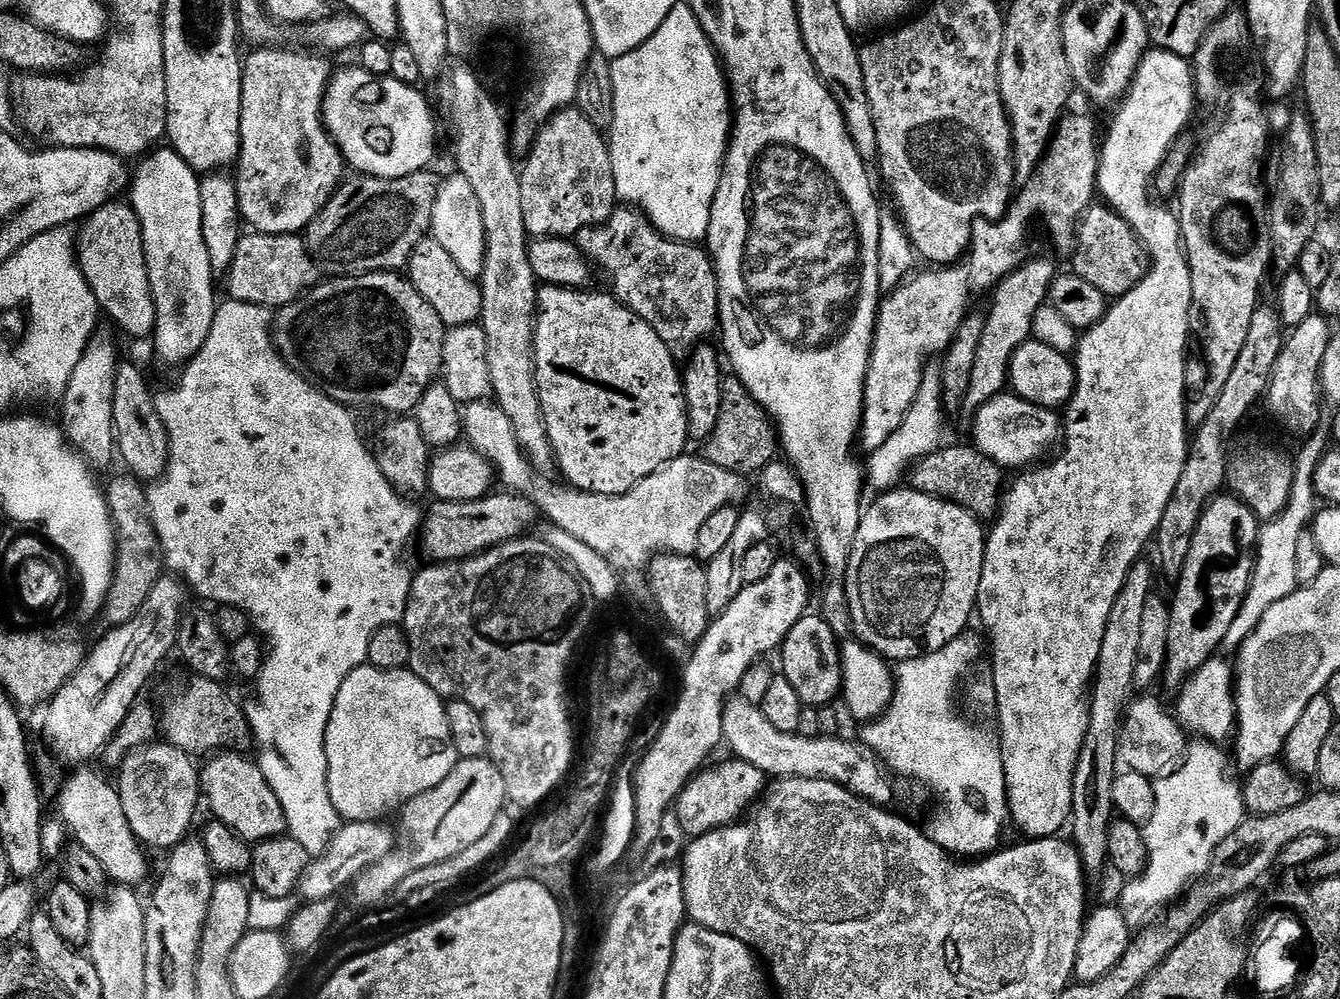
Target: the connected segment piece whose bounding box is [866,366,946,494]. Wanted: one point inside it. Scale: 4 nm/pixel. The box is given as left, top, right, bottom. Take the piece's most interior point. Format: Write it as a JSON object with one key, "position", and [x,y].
{"position":[921,431]}

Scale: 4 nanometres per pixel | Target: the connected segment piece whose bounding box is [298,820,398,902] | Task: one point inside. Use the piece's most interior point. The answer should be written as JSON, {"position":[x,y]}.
{"position":[357,845]}

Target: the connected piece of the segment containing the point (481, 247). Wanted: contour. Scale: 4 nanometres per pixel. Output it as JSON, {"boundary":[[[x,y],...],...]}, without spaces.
{"boundary":[[[453,174],[443,177],[433,203],[430,236],[445,248],[446,254],[450,254],[454,262],[458,262],[458,270],[470,278],[482,276],[487,254],[486,227],[483,226],[482,206],[464,176]]]}

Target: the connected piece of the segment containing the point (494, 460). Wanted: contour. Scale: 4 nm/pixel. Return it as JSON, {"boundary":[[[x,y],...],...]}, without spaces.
{"boundary":[[[476,400],[467,405],[462,412],[462,432],[467,443],[477,448],[487,460],[492,463],[495,475],[507,491],[524,496],[537,508],[537,511],[548,518],[553,529],[578,538],[578,542],[586,542],[590,550],[598,550],[607,560],[617,566],[625,564],[628,568],[640,568],[652,563],[654,556],[661,554],[675,554],[678,556],[692,556],[698,546],[698,530],[702,530],[702,522],[710,518],[710,514],[718,514],[718,510],[729,506],[743,505],[748,496],[749,481],[743,476],[730,470],[722,470],[720,464],[712,464],[699,455],[685,454],[677,460],[672,460],[654,474],[638,482],[626,494],[611,496],[610,494],[594,494],[582,492],[567,483],[555,484],[552,478],[541,474],[533,468],[518,446],[518,438],[514,434],[514,426],[510,426],[510,418],[501,410],[499,404],[488,400]]]}

